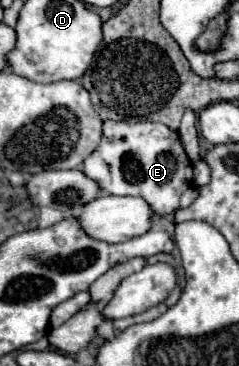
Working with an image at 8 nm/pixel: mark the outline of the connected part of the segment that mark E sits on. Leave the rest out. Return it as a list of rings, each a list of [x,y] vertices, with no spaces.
[[[103,122],[103,136],[99,146],[83,160],[83,172],[87,178],[95,180],[105,194],[115,196],[139,196],[143,198],[155,216],[167,216],[173,214],[179,208],[179,198],[185,192],[185,188],[191,186],[193,180],[193,168],[185,154],[185,148],[179,140],[179,134],[159,122]]]

